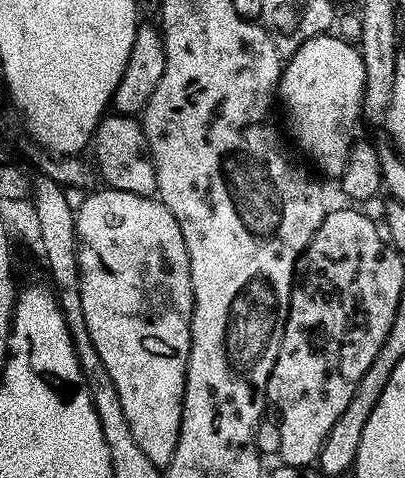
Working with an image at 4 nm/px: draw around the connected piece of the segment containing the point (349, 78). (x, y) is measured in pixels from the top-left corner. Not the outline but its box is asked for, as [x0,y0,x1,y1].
[281,34,365,178]

